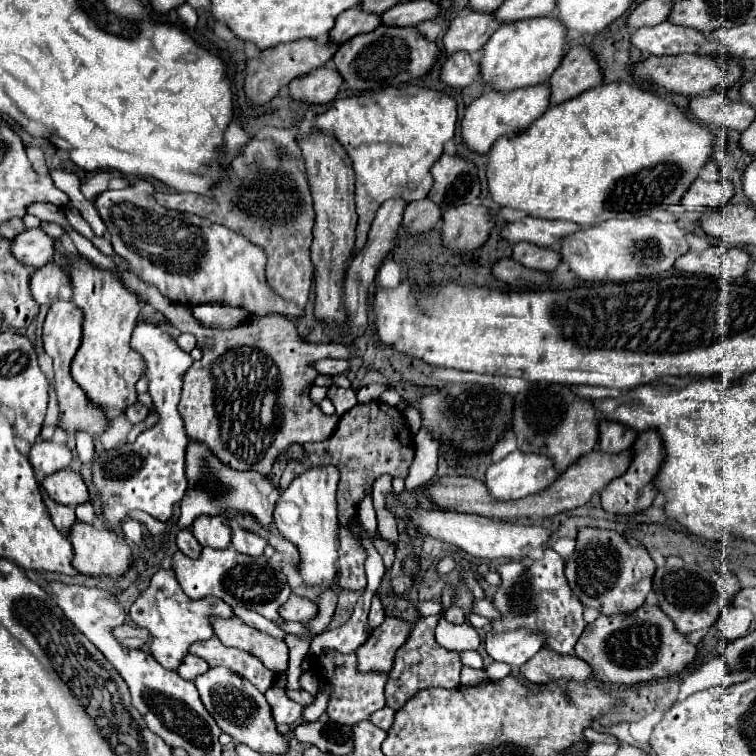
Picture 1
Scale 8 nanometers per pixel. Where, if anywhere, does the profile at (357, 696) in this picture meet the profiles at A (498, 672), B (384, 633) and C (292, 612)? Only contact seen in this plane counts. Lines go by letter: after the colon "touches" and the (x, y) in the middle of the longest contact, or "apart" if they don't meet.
A: apart
B: touches (366, 672)
C: apart

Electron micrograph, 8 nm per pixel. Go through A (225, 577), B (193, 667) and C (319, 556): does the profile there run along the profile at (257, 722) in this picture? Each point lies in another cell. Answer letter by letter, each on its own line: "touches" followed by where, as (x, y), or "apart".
A: apart
B: touches (201, 674)
C: apart

